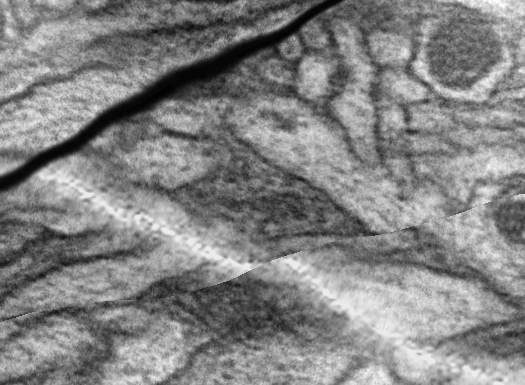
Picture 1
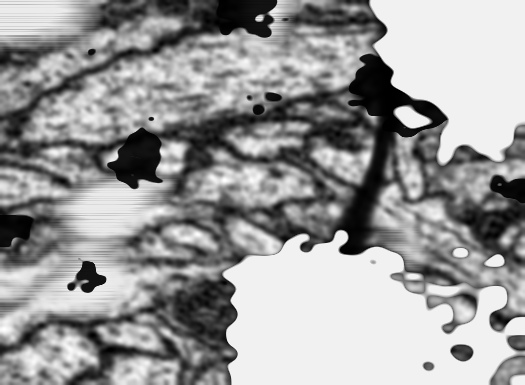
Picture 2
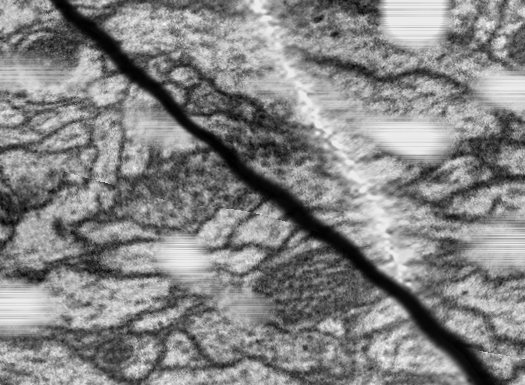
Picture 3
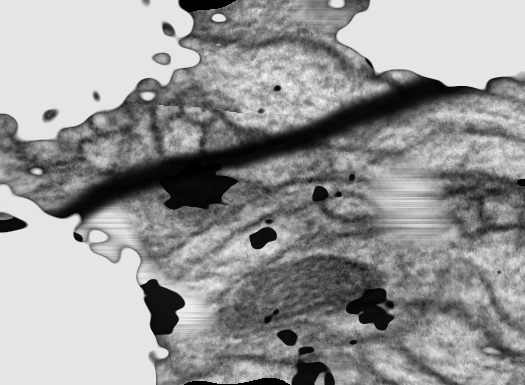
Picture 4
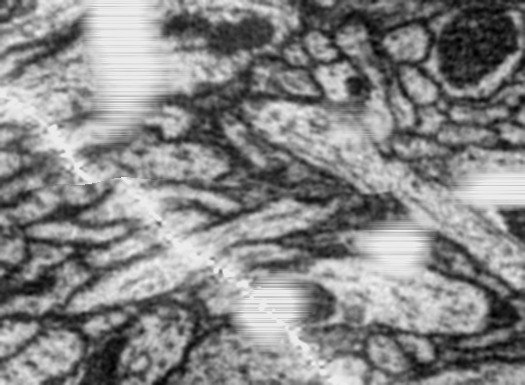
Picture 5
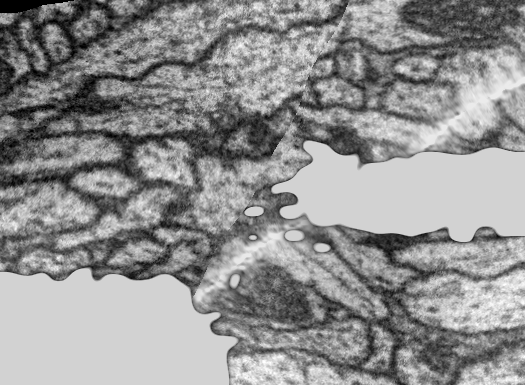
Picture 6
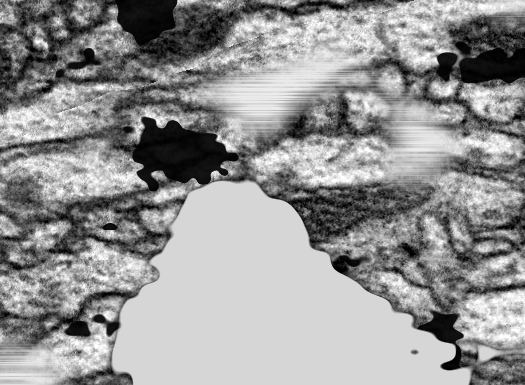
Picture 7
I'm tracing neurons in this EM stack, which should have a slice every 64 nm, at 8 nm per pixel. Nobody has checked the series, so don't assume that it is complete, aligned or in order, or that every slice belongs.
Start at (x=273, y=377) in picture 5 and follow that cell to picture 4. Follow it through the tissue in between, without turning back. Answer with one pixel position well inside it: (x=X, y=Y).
(x=194, y=349)

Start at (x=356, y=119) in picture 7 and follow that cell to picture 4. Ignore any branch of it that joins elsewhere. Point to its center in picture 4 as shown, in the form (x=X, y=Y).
(x=181, y=139)

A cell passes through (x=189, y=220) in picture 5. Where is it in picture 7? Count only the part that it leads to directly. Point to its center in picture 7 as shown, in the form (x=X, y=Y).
(x=161, y=221)

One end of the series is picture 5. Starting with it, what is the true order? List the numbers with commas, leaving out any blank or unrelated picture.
5, 1, 2, 3, 4, 6, 7

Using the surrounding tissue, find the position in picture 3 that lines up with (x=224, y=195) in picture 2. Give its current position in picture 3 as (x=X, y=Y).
(x=309, y=201)

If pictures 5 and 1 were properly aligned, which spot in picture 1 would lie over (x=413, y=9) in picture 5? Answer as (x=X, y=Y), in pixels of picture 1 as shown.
(x=400, y=6)

